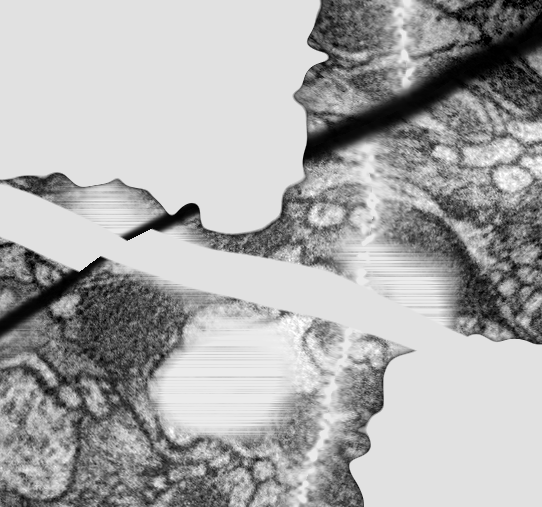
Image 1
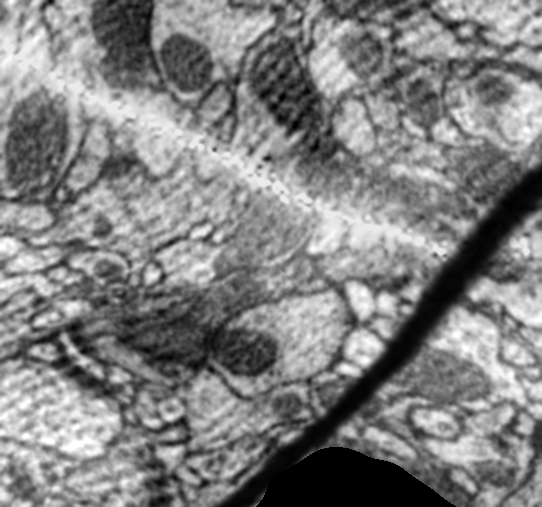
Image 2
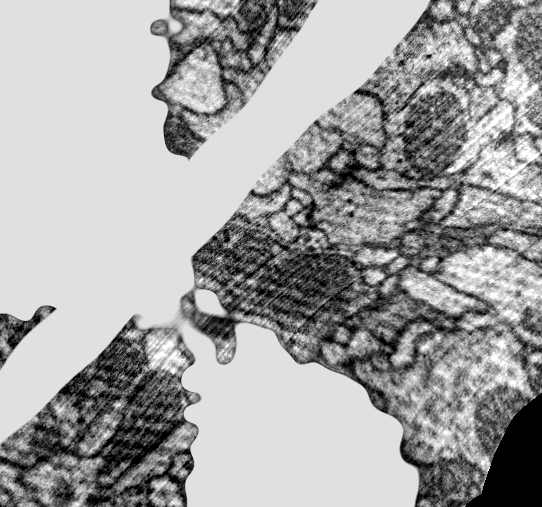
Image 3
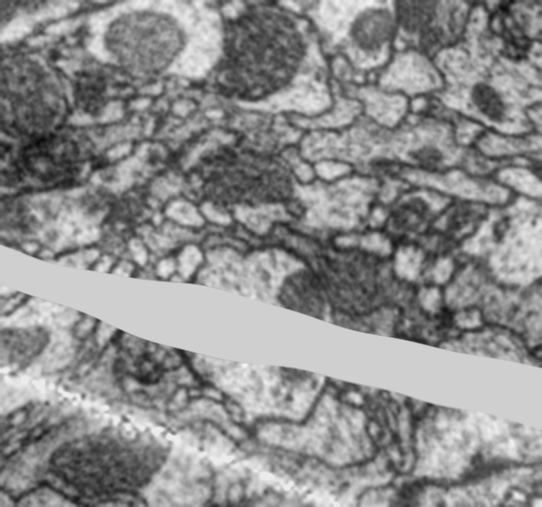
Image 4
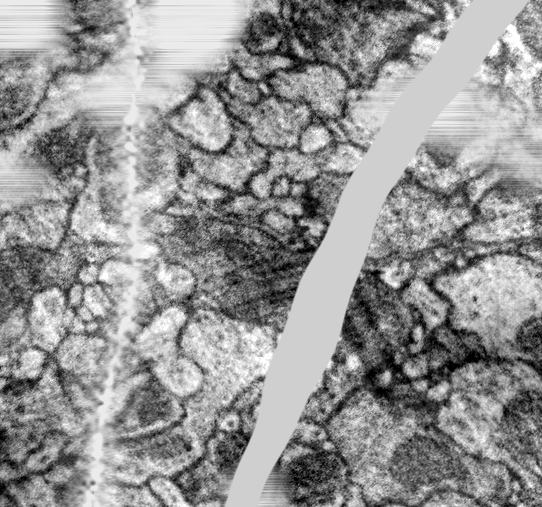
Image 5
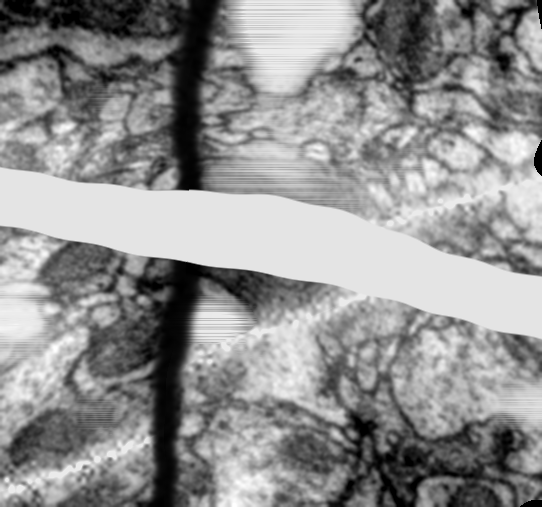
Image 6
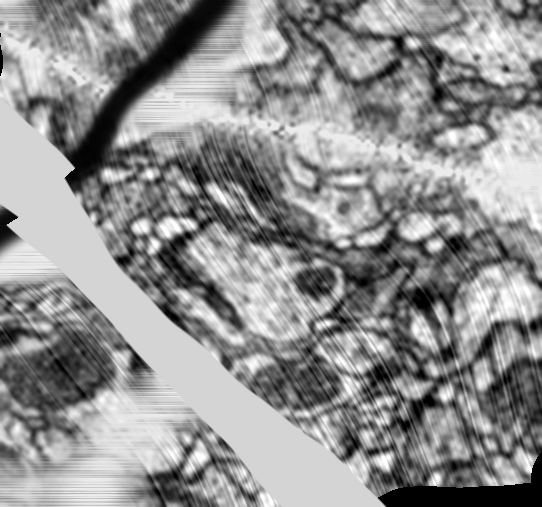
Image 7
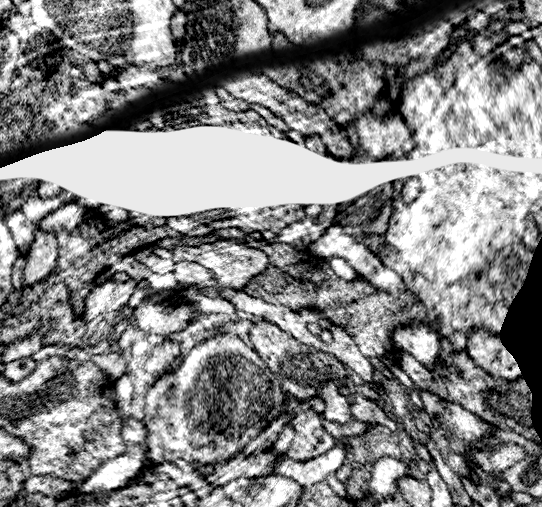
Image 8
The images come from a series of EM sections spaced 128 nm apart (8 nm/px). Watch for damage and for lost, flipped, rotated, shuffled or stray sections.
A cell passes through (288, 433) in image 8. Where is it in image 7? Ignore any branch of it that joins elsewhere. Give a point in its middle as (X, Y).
(380, 401)

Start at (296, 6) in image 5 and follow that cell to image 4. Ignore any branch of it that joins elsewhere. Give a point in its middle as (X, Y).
(431, 6)

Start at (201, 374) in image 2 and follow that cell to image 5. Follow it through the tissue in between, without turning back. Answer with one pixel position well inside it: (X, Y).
(231, 353)

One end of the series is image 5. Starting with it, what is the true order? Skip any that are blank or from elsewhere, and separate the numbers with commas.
5, 3, 1, 6, 2, 4, 7, 8

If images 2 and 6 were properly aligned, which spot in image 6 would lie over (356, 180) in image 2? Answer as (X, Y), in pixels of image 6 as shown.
(159, 136)

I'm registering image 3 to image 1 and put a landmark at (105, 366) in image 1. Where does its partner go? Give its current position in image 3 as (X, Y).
(325, 324)

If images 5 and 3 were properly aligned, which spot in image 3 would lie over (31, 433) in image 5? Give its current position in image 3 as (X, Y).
(44, 425)

